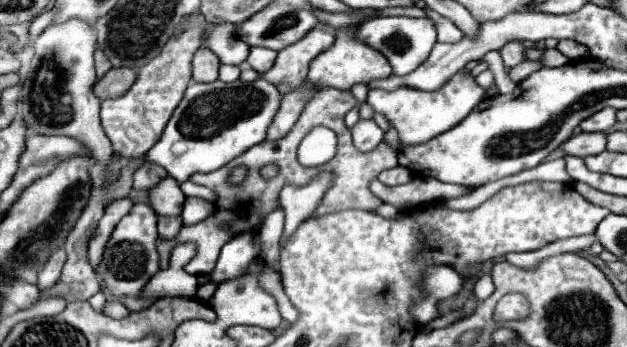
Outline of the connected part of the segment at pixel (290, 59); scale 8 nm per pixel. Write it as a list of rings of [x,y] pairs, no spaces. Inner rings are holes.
[[[312,28],[300,42],[294,42],[292,46],[278,52],[278,58],[274,66],[262,74],[262,78],[268,78],[268,82],[280,86],[280,92],[290,92],[298,88],[308,74],[310,62],[324,50],[328,50],[336,40],[336,34],[320,28]]]

